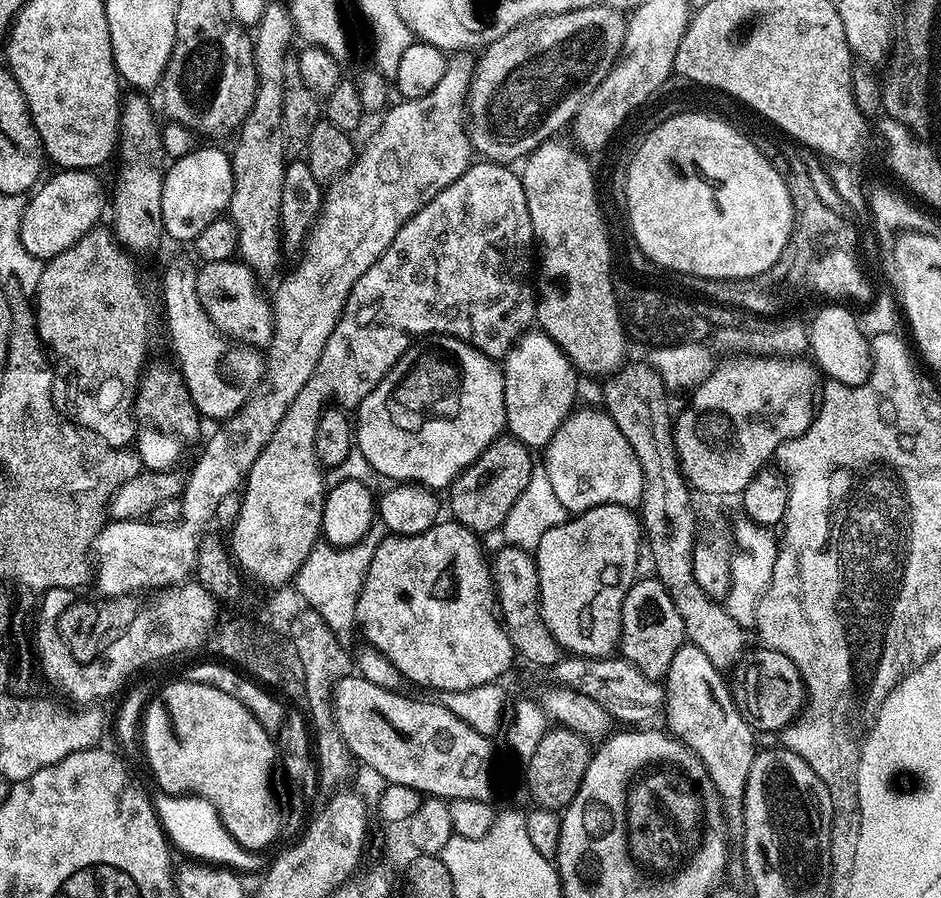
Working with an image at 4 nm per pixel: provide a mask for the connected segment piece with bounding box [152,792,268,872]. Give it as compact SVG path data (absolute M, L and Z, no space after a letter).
M155 793L152 798L153 807L163 825L165 835L179 850L186 852L191 859L217 864L240 872L242 870L265 869L268 858L265 853L252 851L241 846L239 842L226 830L213 804L199 796L191 794Z

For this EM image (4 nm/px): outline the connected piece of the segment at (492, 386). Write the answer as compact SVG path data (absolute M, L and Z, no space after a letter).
M428 338L423 342L413 343L412 347L402 354L402 358L398 358L398 362L386 374L386 378L382 378L382 382L378 382L375 390L360 403L358 415L360 417L355 417L354 420L354 444L358 452L360 450L364 455L363 463L365 465L368 463L374 471L389 476L389 481L392 482L411 482L431 490L444 490L465 468L470 467L495 440L500 439L505 431L507 412L504 405L504 374L501 365L493 357L482 354L477 348L471 348L464 340Z

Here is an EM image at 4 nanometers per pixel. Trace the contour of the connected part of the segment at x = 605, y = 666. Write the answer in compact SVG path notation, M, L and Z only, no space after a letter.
M569 655L558 665L559 679L564 687L573 688L586 698L594 698L602 710L606 710L613 721L624 726L644 726L647 720L661 715L666 704L666 688L659 679L642 674L638 666L623 658L597 658L595 656Z

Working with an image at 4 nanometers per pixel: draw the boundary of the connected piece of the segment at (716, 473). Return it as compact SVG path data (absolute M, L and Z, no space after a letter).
M752 355L727 360L730 361L726 364L717 363L710 376L691 393L692 408L675 417L674 435L680 471L689 485L697 493L735 497L758 473L765 471L764 463L775 457L780 443L801 436L808 429L818 400L818 369L815 363L803 364L800 358L770 358L763 363L764 368L760 368L761 361Z

